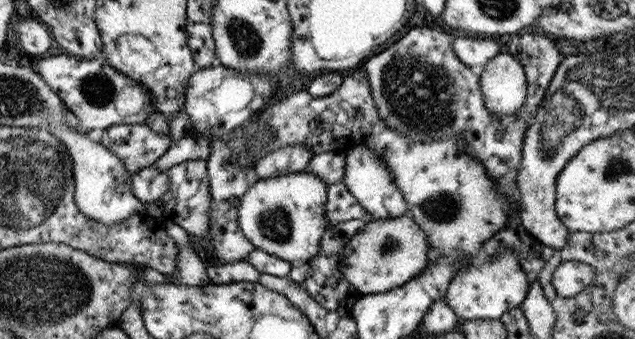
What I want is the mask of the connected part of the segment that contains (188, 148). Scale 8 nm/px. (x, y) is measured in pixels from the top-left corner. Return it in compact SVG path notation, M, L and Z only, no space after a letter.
M188 134L187 136L175 141L166 153L158 158L153 167L159 171L166 171L170 167L174 167L182 162L192 162L194 160L205 161L210 154L209 142L202 136L194 136Z

